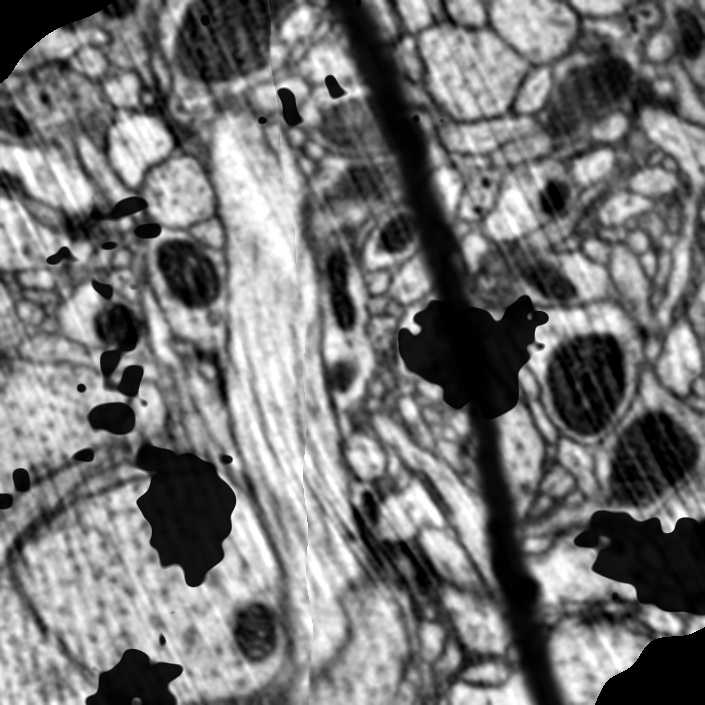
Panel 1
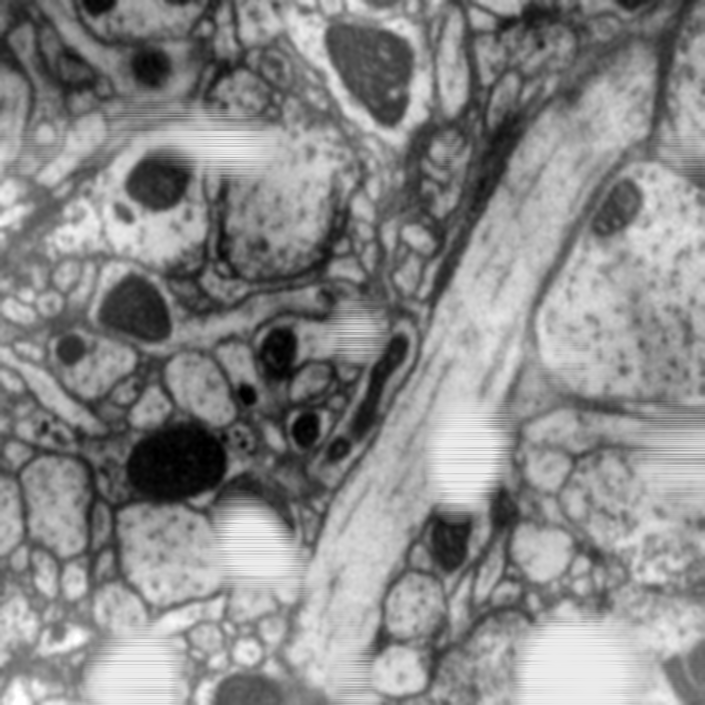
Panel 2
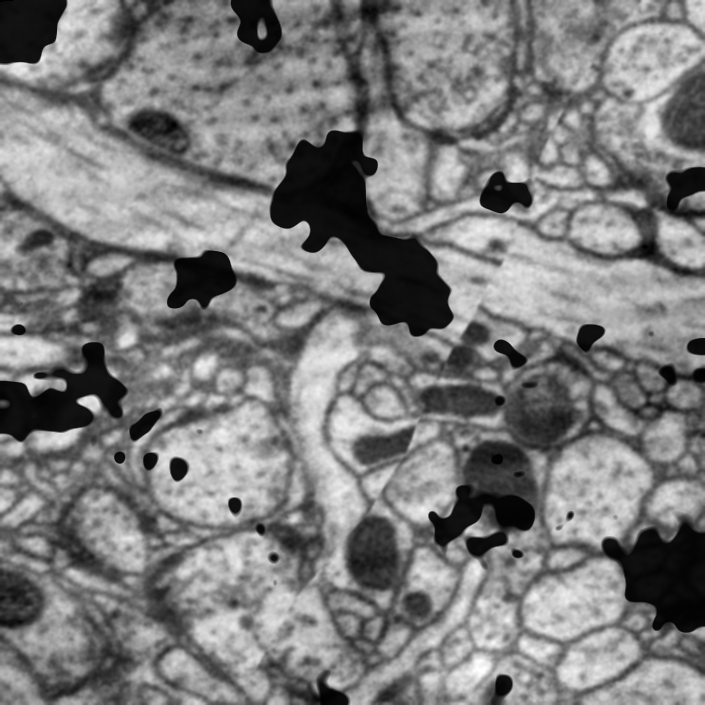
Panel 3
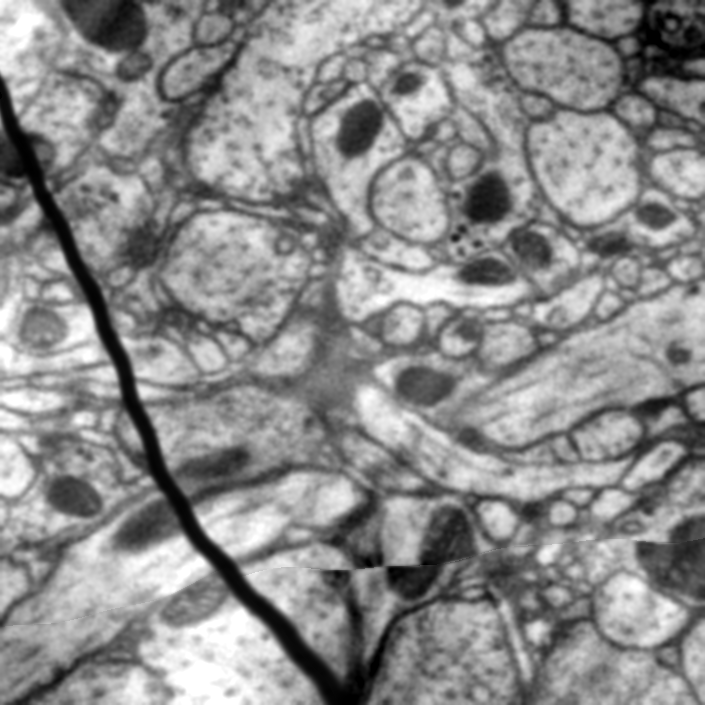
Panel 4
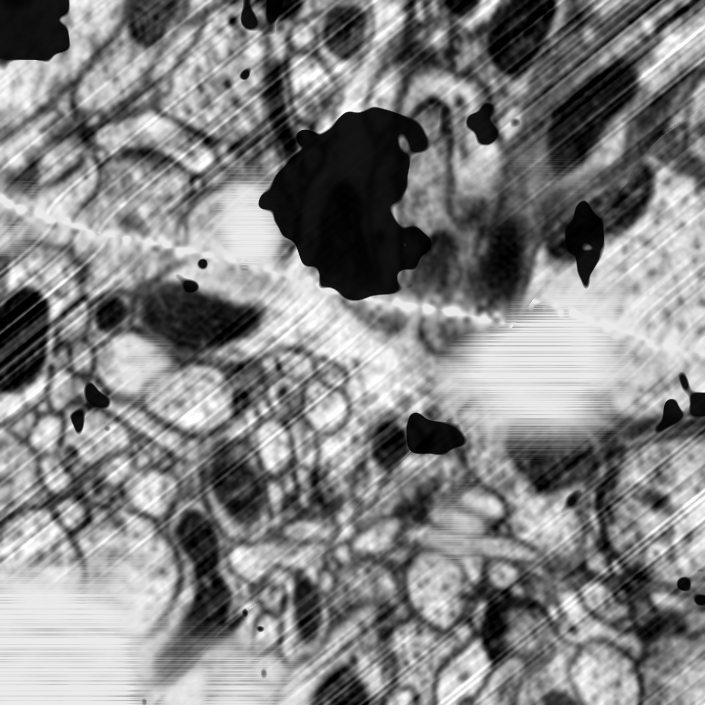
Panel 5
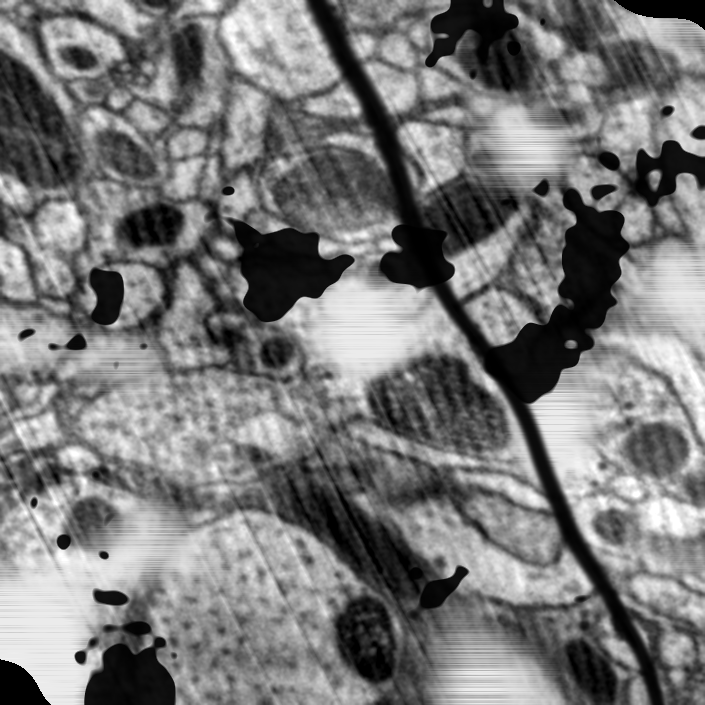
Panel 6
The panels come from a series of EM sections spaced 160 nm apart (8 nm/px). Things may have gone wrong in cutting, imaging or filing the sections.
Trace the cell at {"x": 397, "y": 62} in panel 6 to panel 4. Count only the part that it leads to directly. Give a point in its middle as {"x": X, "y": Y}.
{"x": 429, "y": 48}

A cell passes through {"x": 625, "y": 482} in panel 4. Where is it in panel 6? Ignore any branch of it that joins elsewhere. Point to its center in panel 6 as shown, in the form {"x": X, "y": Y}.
{"x": 6, "y": 265}

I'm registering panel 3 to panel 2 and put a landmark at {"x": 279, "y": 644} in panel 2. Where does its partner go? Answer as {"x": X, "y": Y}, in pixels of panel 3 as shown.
{"x": 663, "y": 357}

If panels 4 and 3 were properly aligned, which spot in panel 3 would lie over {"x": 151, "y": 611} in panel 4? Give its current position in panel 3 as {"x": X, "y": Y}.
{"x": 117, "y": 123}

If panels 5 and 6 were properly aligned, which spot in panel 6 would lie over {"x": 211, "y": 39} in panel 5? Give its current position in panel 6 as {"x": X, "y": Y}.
{"x": 677, "y": 398}

